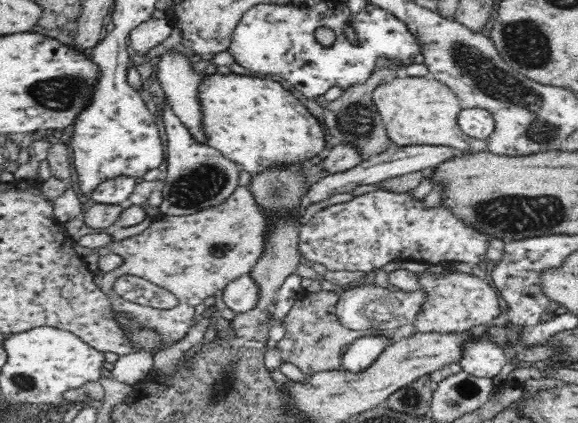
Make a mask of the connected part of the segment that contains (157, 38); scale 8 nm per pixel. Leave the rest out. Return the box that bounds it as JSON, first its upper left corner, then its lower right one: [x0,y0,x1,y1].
[130,17,173,55]

